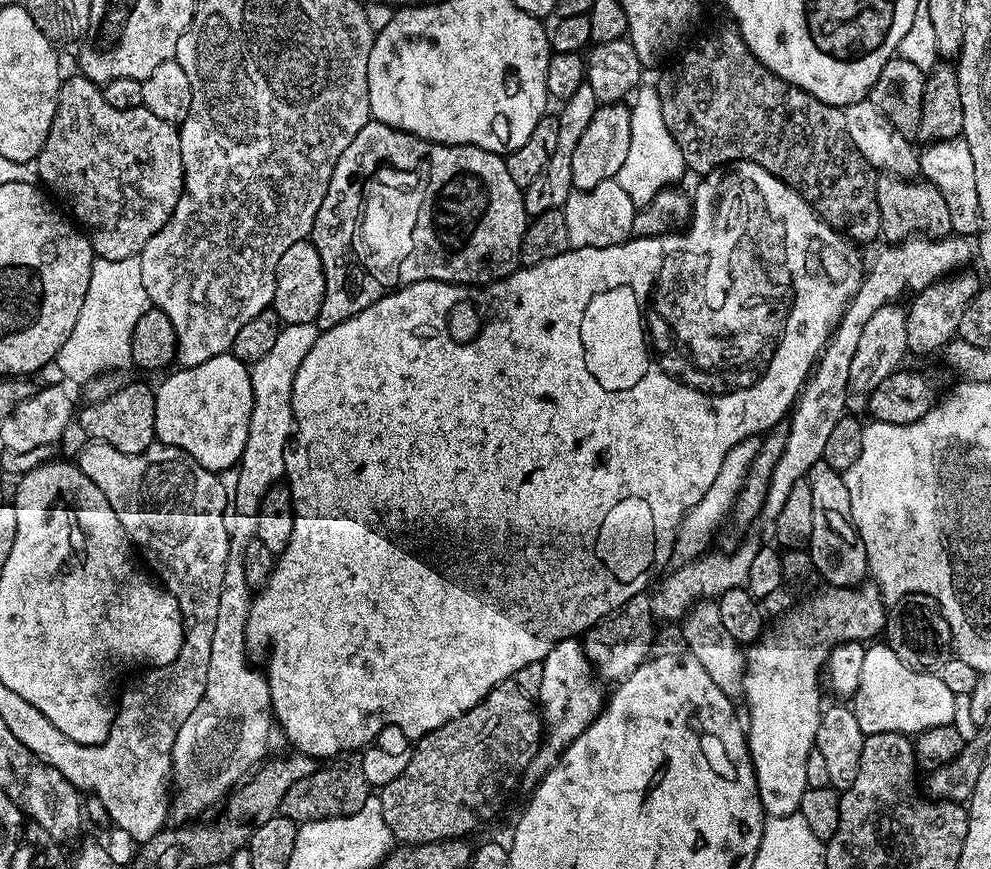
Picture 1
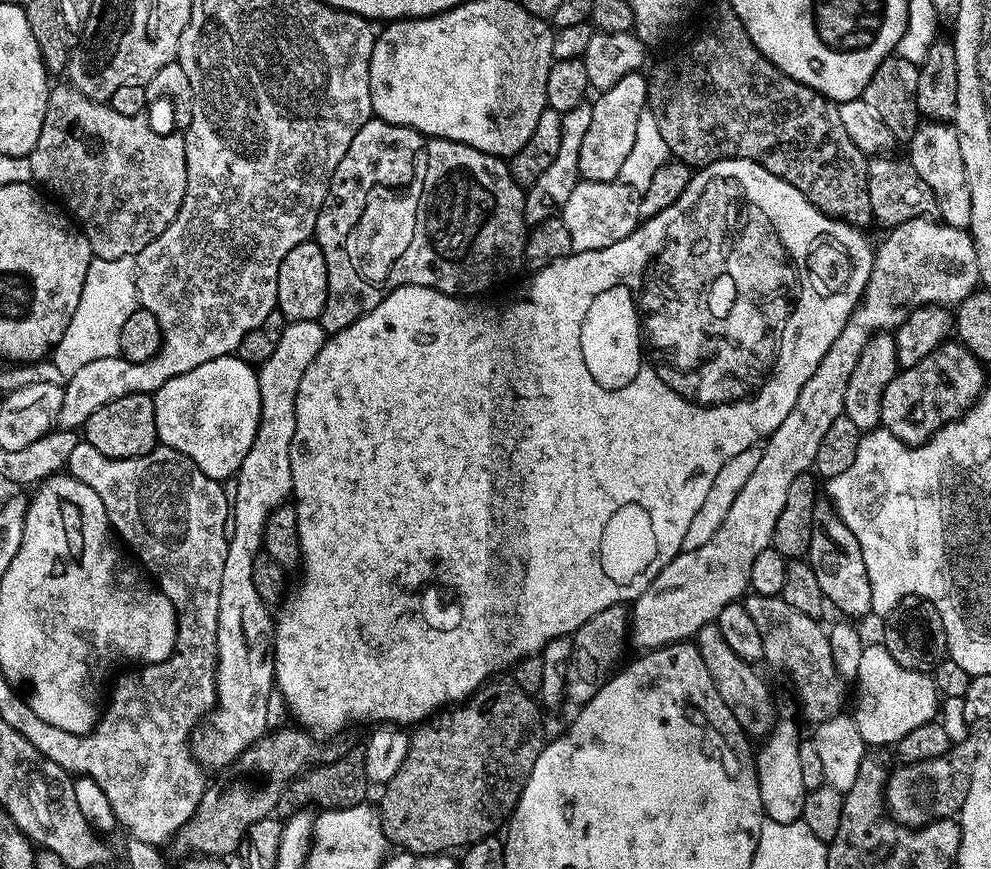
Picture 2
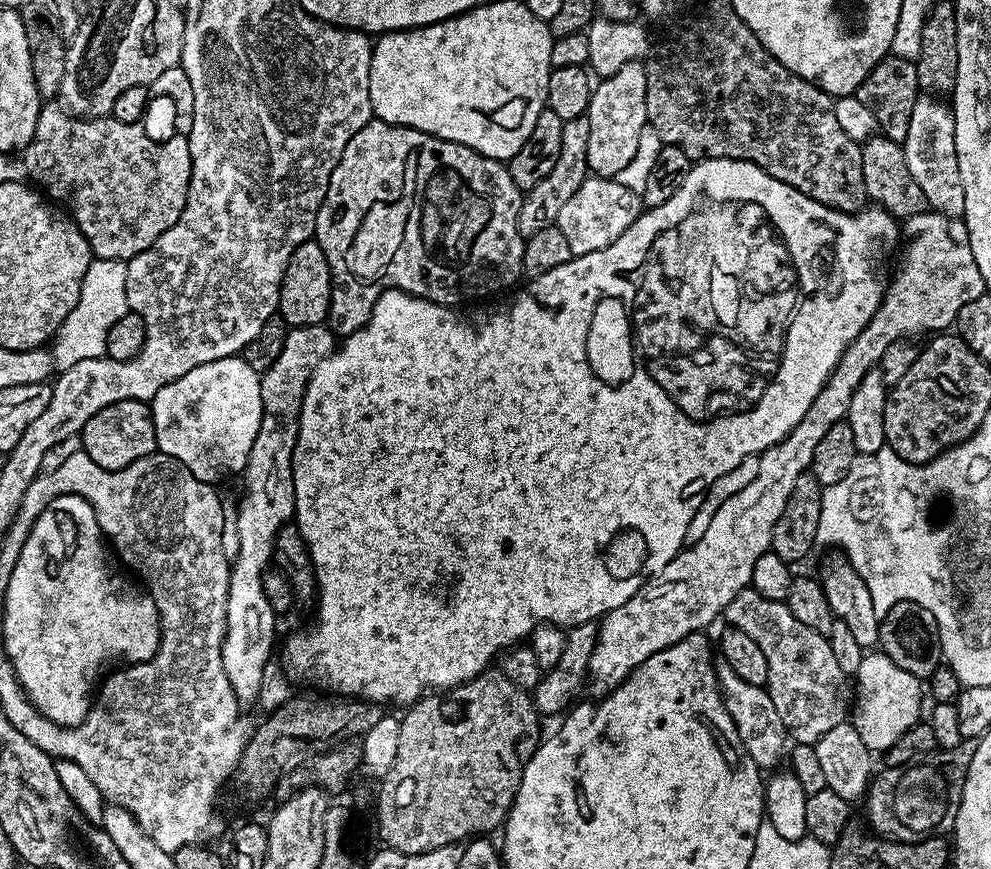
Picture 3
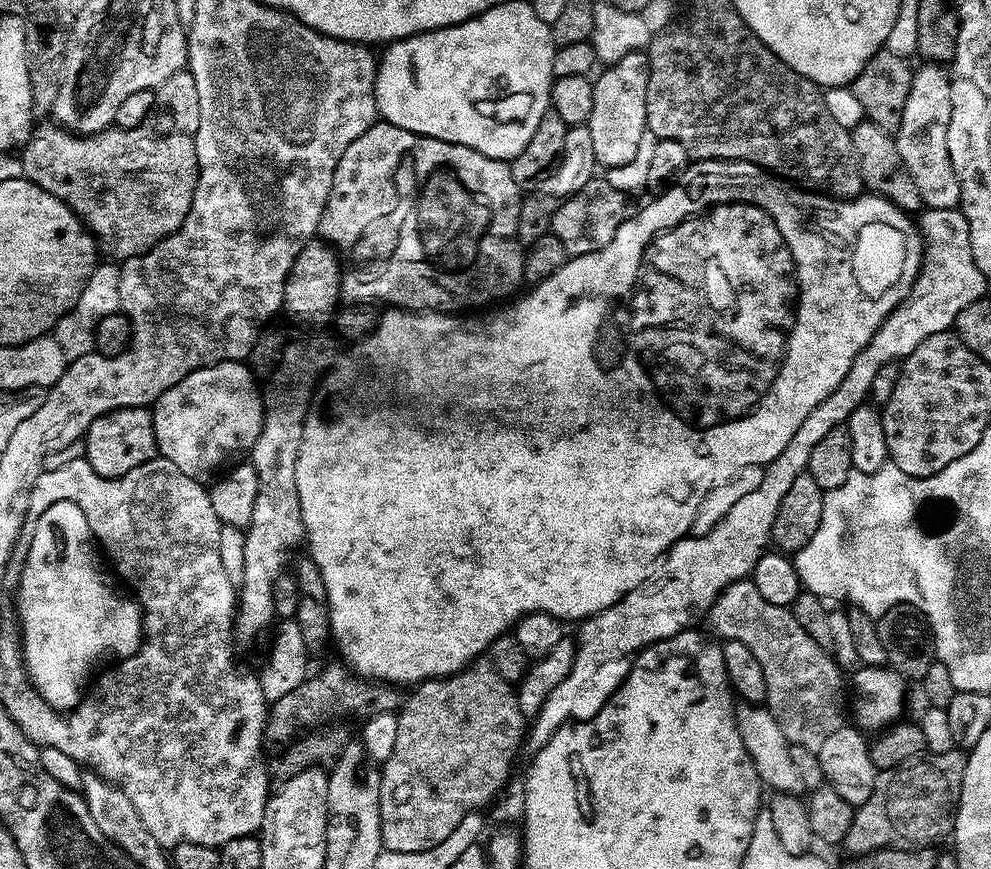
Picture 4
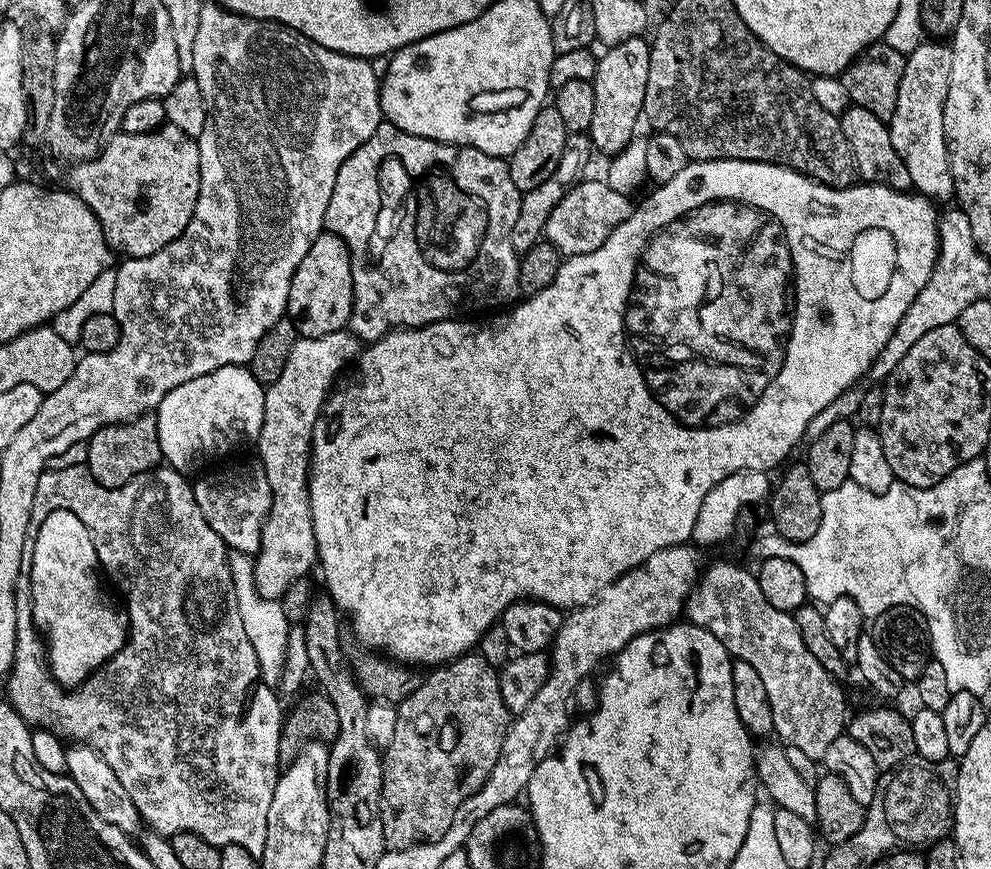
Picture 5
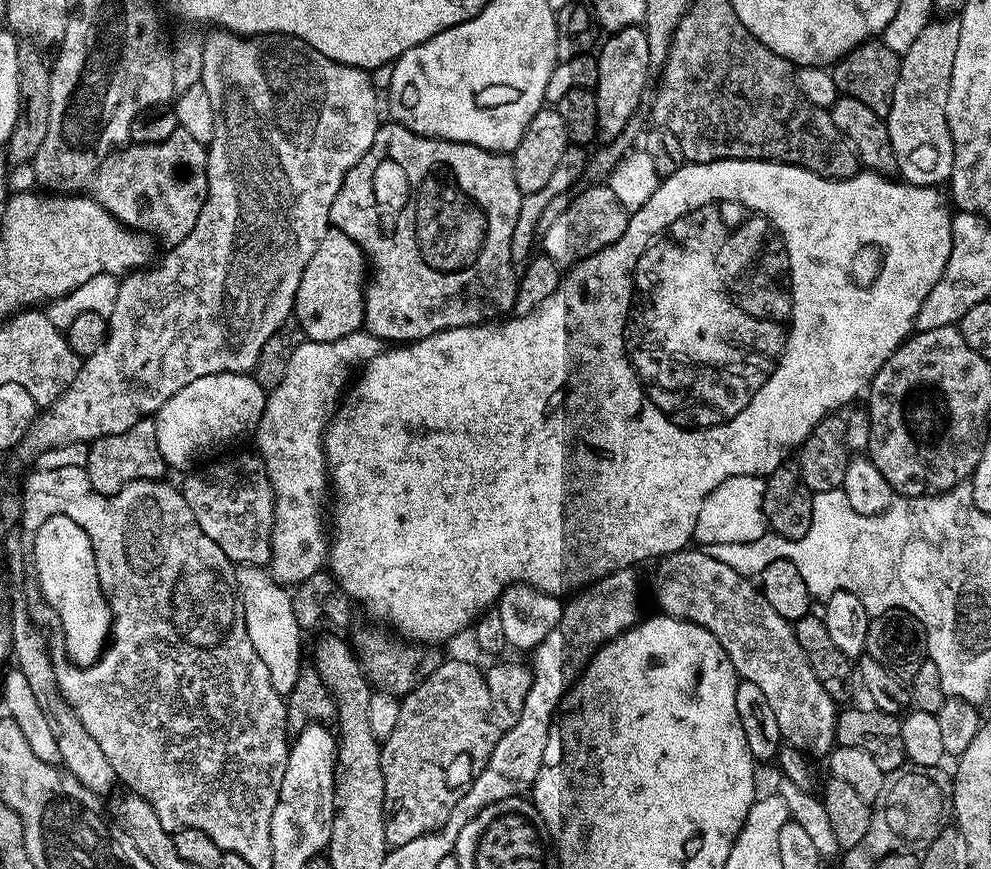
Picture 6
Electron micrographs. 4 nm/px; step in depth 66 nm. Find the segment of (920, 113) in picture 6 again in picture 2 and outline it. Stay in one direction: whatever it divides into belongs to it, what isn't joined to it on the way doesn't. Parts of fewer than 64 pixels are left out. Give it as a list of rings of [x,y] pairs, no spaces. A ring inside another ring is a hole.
[[[924,122],[916,129],[911,144],[907,145],[906,156],[914,166],[918,178],[930,186],[936,199],[939,219],[955,228],[970,225],[970,186],[966,178],[966,166],[962,162],[962,146],[958,146],[958,134],[948,122]]]

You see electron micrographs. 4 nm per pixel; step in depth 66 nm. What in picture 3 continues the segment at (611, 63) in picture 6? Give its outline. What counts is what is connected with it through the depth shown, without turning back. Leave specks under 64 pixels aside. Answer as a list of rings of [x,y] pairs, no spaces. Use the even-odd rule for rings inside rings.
[[[635,60],[615,74],[603,77],[593,87],[590,106],[586,113],[590,122],[590,139],[586,145],[586,162],[588,170],[594,176],[606,176],[615,178],[618,170],[630,166],[634,159],[634,153],[638,150],[638,138],[642,138],[642,130],[649,127],[648,115],[646,114],[646,67],[641,61]]]

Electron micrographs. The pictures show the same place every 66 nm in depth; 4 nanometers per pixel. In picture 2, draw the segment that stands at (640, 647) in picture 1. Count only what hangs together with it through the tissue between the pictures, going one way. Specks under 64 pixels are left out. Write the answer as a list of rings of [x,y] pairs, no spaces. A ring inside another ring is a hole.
[[[615,604],[606,610],[602,610],[602,614],[594,614],[594,618],[590,618],[590,622],[583,624],[577,632],[572,633],[570,639],[572,642],[572,650],[568,659],[568,667],[564,672],[564,700],[574,706],[573,708],[581,708],[588,704],[590,698],[594,698],[595,694],[602,688],[607,680],[606,672],[614,663],[616,663],[624,648],[624,640],[630,636],[630,612],[625,605]]]

